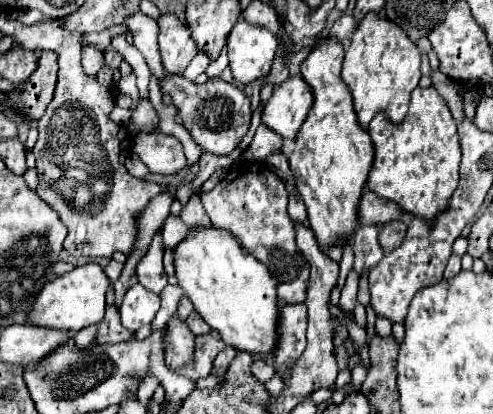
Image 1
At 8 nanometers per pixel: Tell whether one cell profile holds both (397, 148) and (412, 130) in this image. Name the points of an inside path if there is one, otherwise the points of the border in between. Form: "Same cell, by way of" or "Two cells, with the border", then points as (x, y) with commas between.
Same cell, by way of (408, 149)

